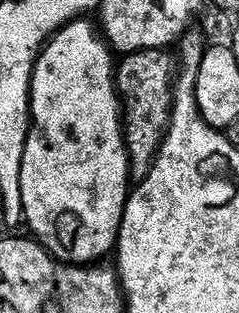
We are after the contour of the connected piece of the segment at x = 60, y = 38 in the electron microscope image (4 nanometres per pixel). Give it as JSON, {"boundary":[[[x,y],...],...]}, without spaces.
{"boundary":[[[78,19],[67,22],[46,41],[33,65],[31,87],[29,88],[29,115],[31,124],[27,143],[23,147],[22,165],[19,171],[19,187],[22,195],[22,214],[24,224],[29,224],[28,232],[38,241],[51,256],[66,263],[93,263],[105,252],[114,248],[117,239],[117,228],[121,225],[121,216],[125,210],[125,198],[131,188],[129,155],[123,136],[123,105],[115,84],[115,53],[106,44],[105,38],[89,19]]]}

